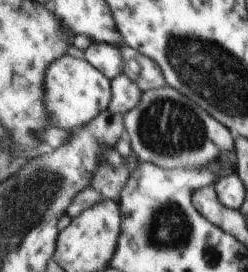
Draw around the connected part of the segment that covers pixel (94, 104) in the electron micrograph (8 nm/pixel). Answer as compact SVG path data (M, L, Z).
M63 56L47 70L46 102L51 125L65 130L79 130L110 109L114 82L85 58Z

